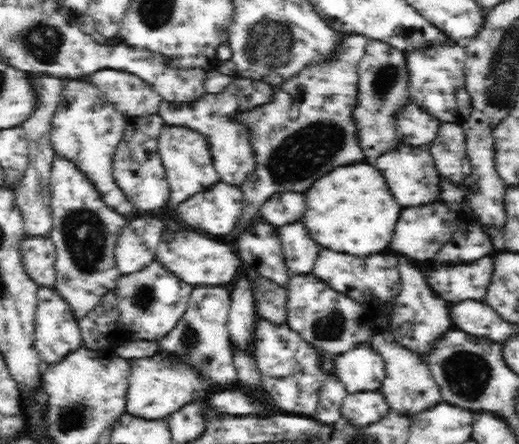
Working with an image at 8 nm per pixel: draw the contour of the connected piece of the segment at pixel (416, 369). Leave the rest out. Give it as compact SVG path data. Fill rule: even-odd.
M383 330L375 333L369 342L372 349L380 354L384 362L385 378L381 384L381 391L386 396L386 402L393 411L400 415L410 417L420 414L424 409L430 409L442 402L442 392L438 382L432 377L432 372L424 359L415 352L400 346L390 331Z

